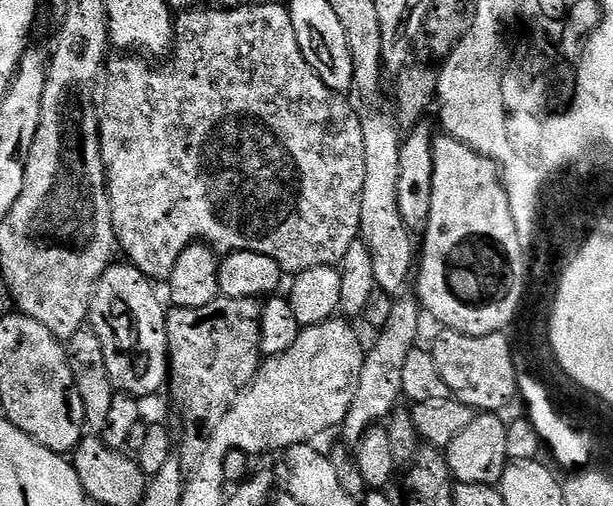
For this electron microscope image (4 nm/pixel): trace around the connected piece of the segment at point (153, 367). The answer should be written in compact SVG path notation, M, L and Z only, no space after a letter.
M112 262L97 281L97 289L91 302L89 326L101 341L101 349L105 353L105 369L109 369L109 377L116 392L136 397L155 395L162 387L164 390L169 383L167 311L159 304L159 295L155 292L156 284L144 277L136 267L132 267L130 262L119 262Z

